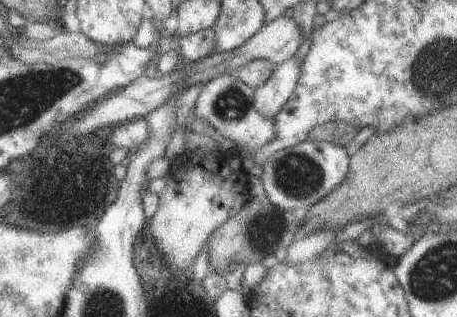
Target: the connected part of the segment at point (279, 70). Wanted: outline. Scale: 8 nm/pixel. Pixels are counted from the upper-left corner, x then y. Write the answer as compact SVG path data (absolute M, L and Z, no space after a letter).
M290 59L274 66L270 77L253 90L251 106L264 119L272 120L282 104L290 97L299 74L298 61Z

